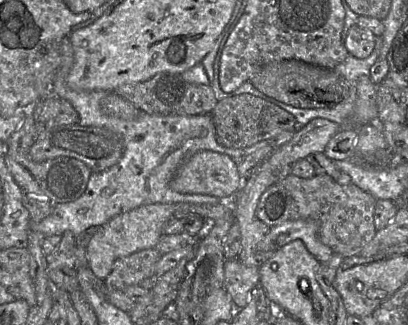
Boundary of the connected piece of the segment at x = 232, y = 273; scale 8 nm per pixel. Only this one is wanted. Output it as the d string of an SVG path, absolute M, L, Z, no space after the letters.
M239 258L225 260L224 288L232 297L235 306L243 309L249 302L252 290L260 284L258 268L248 265Z

